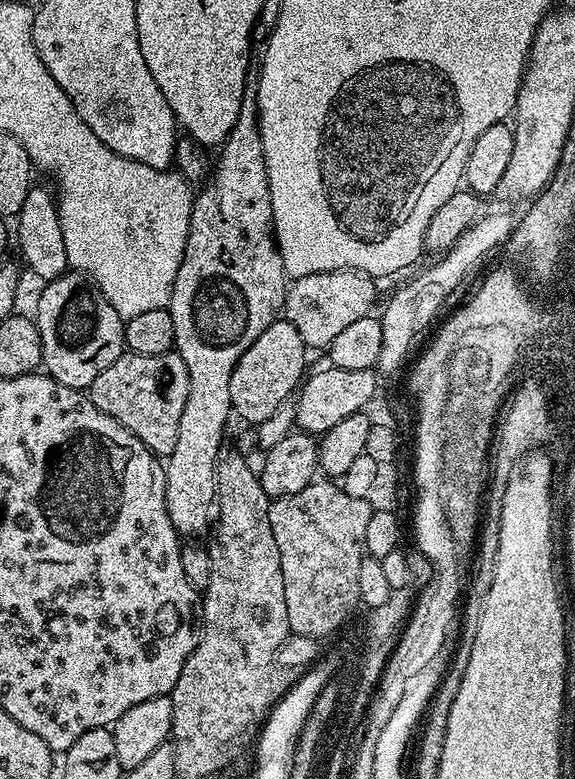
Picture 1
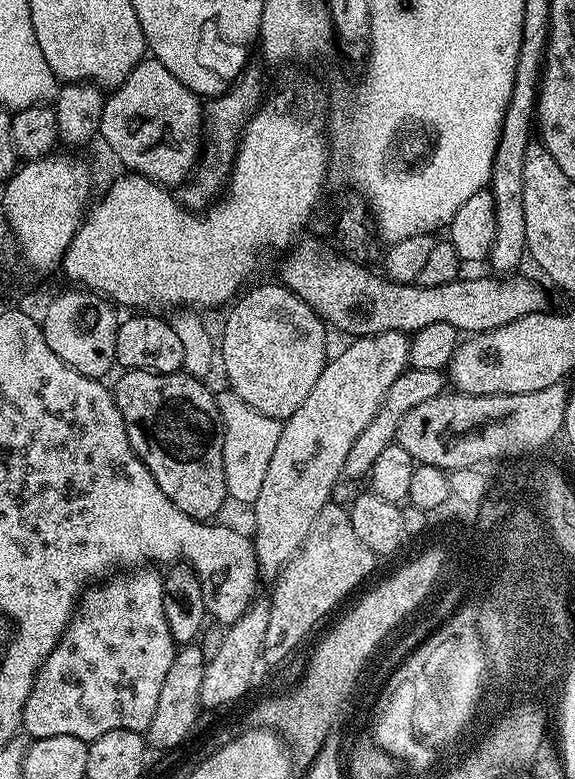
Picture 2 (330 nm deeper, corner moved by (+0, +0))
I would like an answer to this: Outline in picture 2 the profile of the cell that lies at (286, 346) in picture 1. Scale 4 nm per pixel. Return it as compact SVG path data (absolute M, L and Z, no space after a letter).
M283 283L250 288L227 309L224 333L218 336L218 360L221 365L224 363L227 387L242 402L283 422L306 402L306 394L314 390L314 382L322 374L326 363L326 324L305 300L295 296Z

